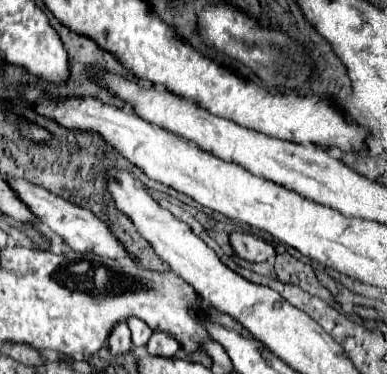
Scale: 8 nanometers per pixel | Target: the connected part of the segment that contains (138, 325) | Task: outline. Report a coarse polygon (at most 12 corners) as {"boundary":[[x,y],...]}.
{"boundary":[[129,318],[131,342],[145,346],[153,330],[139,318]]}

